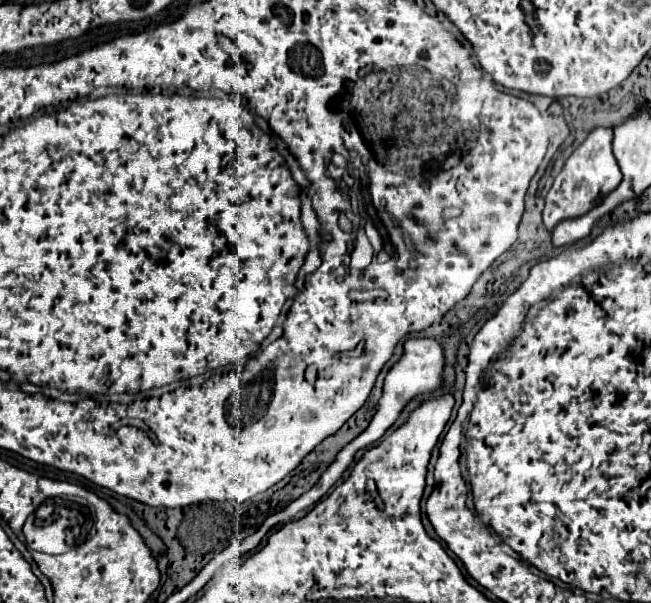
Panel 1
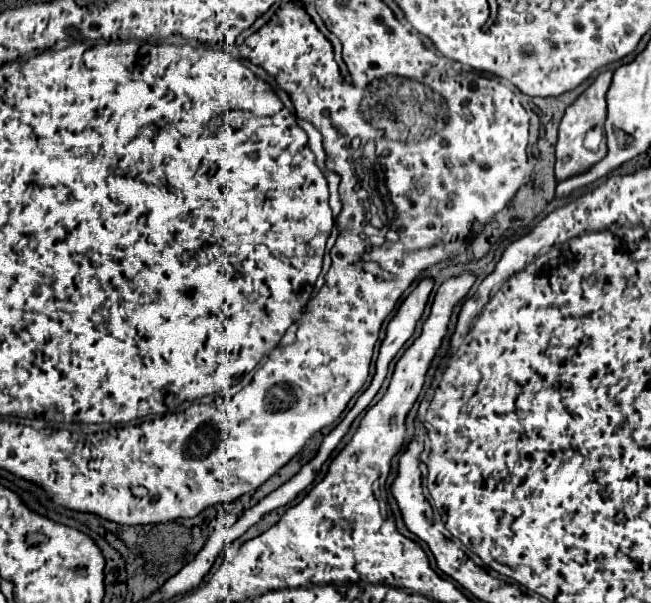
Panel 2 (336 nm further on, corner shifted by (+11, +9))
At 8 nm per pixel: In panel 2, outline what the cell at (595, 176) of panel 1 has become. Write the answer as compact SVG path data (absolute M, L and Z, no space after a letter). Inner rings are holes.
M601 72L597 76L597 80L565 110L565 116L559 124L559 142L557 142L557 162L555 162L555 178L557 182L563 182L571 176L577 176L577 174L583 174L587 172L591 166L595 166L599 160L605 158L605 152L607 152L607 146L601 146L599 152L591 152L583 146L583 134L589 130L589 128L603 128L605 124L605 116L607 116L607 104L605 104L605 94L609 90L609 84L611 84L611 76L613 72Z

